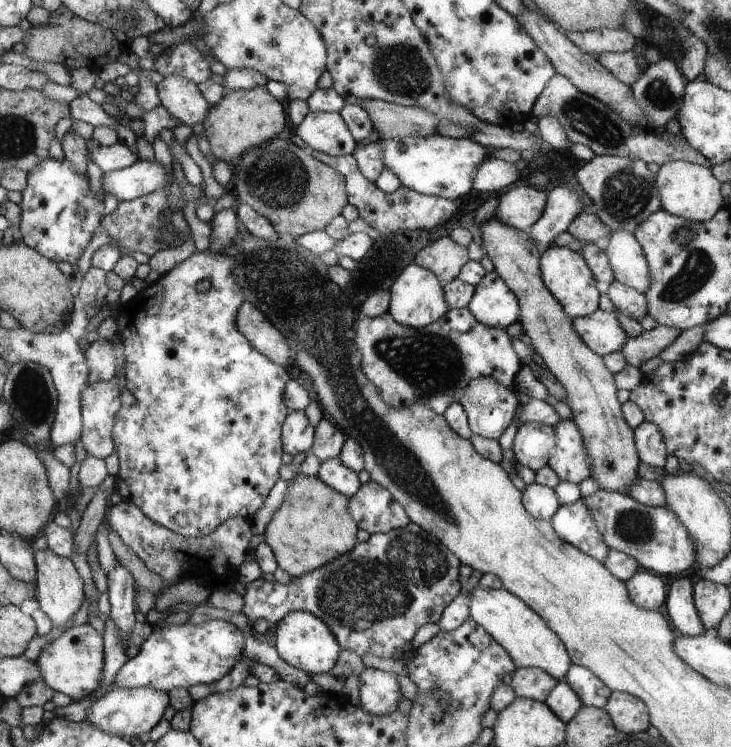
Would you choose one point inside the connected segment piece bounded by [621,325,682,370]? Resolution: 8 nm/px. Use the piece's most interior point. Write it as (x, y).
(637, 351)

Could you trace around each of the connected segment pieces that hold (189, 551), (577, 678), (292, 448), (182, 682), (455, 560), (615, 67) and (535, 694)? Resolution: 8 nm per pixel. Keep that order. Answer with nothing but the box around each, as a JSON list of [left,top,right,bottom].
[[105,500,252,590],[565,665,613,709],[282,410,316,456],[116,617,245,692],[241,521,466,658],[595,50,643,86],[510,668,557,702]]

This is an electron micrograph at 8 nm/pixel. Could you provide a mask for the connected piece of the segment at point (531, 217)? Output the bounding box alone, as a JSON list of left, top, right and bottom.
[496,184,548,231]

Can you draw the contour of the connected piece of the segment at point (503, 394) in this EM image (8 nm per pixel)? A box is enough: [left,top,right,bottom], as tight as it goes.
[459,378,521,440]

